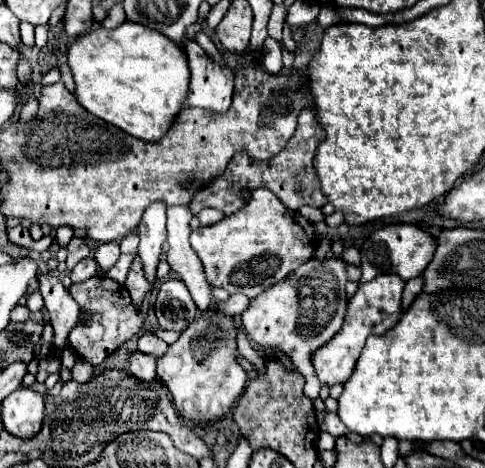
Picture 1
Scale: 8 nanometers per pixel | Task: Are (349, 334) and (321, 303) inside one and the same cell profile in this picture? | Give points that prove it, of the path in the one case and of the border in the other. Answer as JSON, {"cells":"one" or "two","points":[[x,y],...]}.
{"cells":"two","points":[[314,369],[311,362],[311,354],[316,349],[324,346],[342,328],[347,309],[347,300]]}

